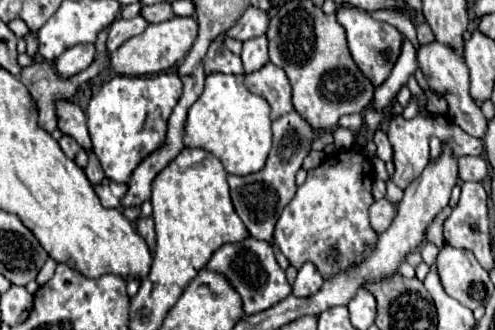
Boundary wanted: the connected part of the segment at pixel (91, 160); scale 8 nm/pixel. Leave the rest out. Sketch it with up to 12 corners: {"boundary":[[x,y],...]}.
{"boundary":[[94,152],[88,154],[86,176],[98,186],[106,176]]}

